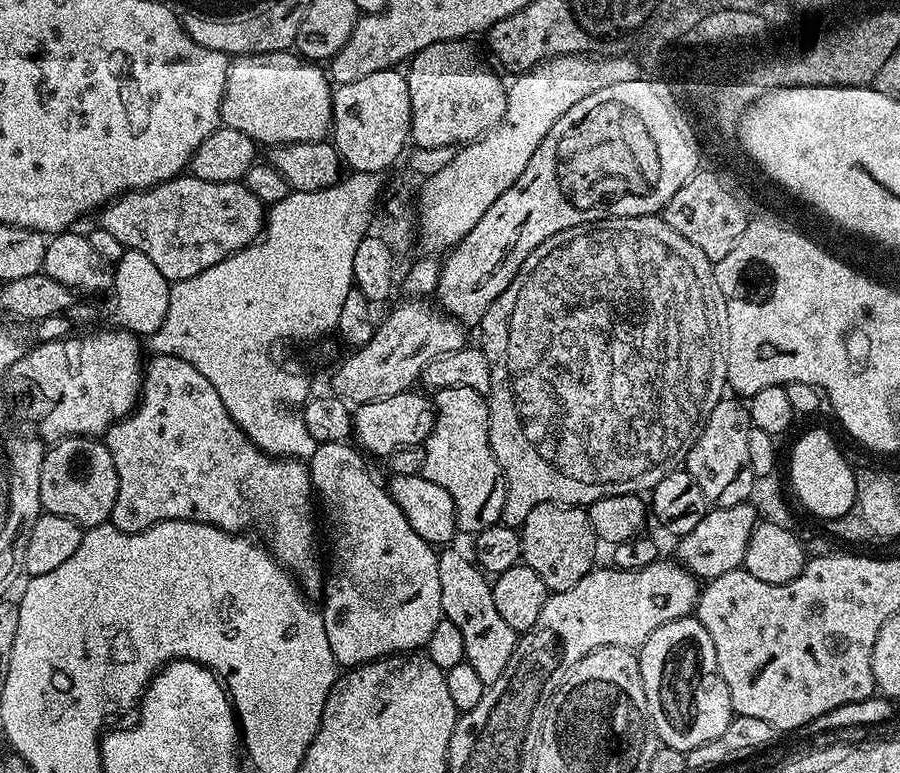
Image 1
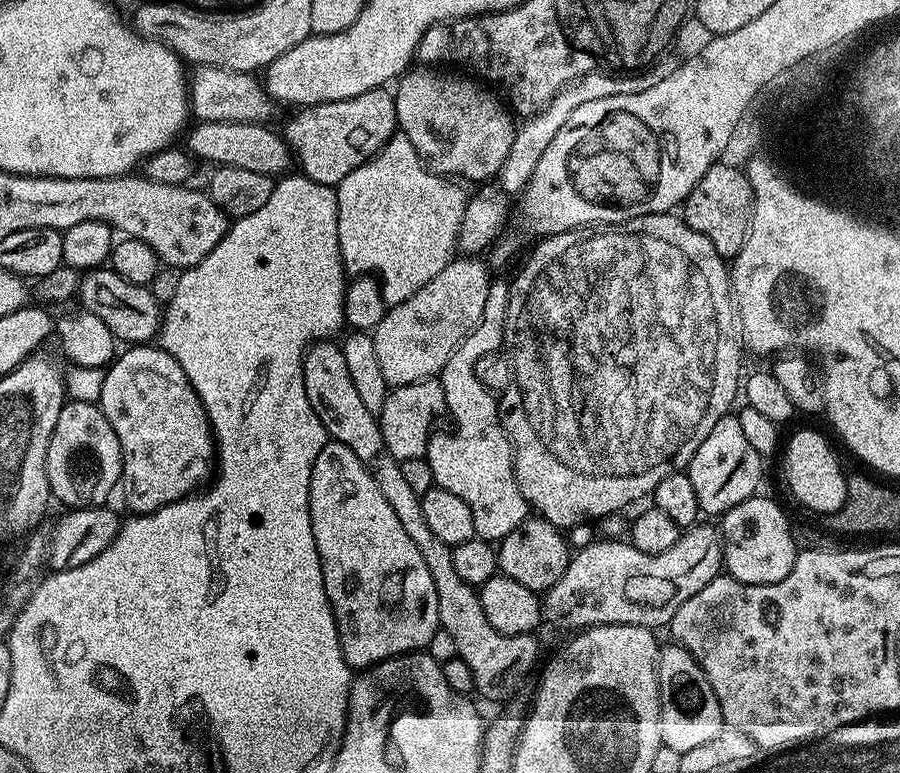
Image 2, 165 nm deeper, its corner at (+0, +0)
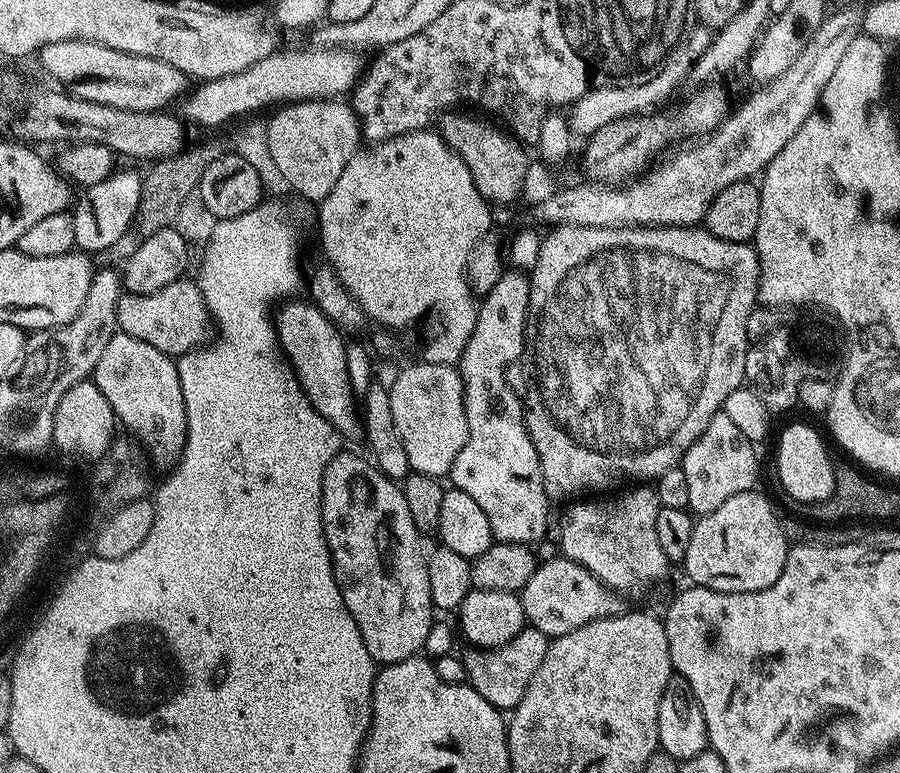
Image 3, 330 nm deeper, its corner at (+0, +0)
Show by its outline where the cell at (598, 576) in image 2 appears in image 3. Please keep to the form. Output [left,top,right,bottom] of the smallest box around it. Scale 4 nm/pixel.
[518,558,626,638]

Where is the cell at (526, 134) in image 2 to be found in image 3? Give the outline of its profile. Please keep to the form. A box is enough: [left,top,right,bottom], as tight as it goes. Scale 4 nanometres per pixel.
[570,26,713,138]

